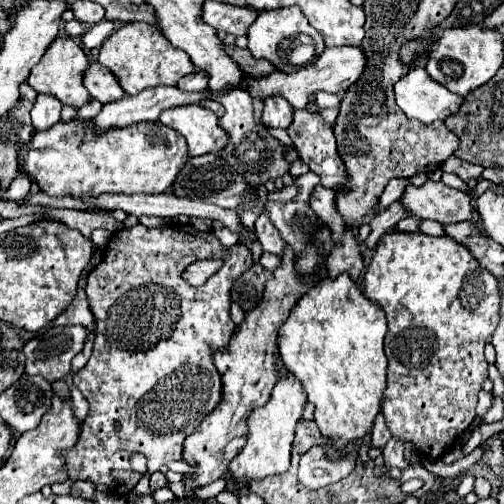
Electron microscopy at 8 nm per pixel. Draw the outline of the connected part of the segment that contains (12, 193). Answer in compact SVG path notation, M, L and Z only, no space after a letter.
M19 174L19 176L11 182L11 186L9 186L9 190L7 190L7 198L9 198L9 200L25 198L25 196L29 194L29 188L31 188L31 182L29 182L23 174Z

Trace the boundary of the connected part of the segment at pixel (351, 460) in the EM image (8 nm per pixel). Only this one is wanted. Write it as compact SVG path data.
M313 446L301 456L299 462L299 482L307 488L323 488L345 478L357 462L357 452L349 452L337 460L327 458L321 446Z

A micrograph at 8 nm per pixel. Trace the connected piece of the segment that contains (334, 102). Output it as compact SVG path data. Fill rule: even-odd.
M317 92L315 94L315 98L317 98L317 106L339 106L339 100L341 100L341 96L337 96L337 94L327 94L327 92Z

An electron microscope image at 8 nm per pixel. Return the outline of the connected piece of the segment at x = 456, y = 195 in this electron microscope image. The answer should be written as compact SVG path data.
M427 180L423 186L409 184L399 202L411 216L441 224L465 222L473 214L469 194L433 180Z

